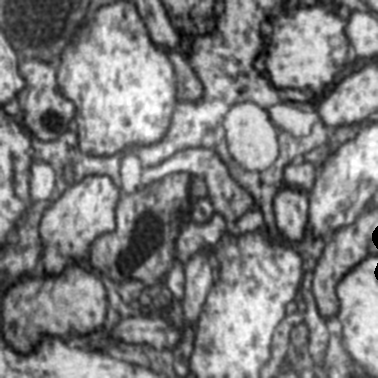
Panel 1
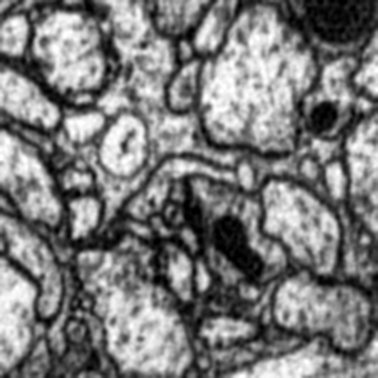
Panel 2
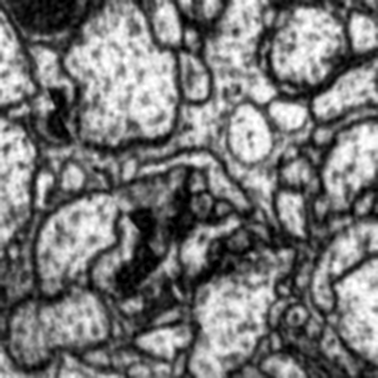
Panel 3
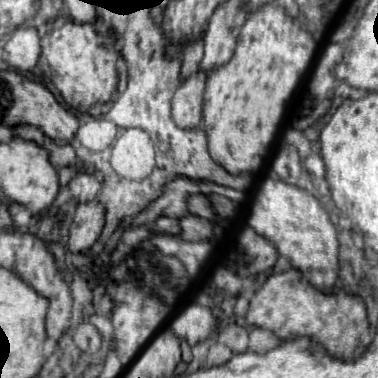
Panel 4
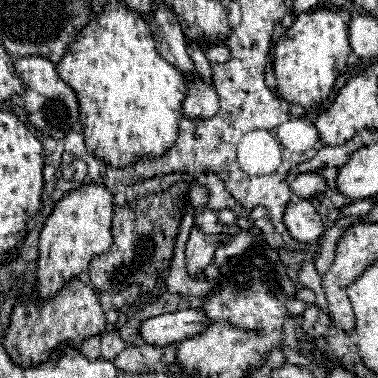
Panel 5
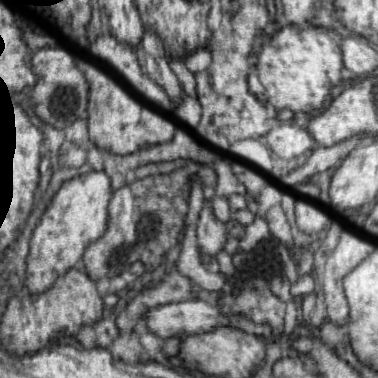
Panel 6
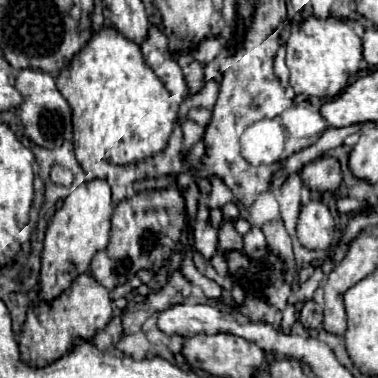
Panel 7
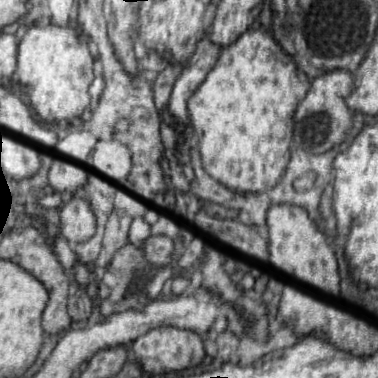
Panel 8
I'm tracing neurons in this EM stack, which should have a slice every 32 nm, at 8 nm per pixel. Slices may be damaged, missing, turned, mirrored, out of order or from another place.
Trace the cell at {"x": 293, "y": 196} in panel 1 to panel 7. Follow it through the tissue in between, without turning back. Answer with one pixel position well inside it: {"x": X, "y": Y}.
{"x": 316, "y": 228}

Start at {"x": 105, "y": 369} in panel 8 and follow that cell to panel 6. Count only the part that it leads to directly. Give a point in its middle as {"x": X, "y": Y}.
{"x": 291, "y": 371}

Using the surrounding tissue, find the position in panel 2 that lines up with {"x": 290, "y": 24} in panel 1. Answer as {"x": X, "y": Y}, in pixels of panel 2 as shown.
{"x": 84, "y": 24}

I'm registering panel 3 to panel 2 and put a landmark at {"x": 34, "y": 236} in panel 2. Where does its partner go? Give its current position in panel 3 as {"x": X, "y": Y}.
{"x": 339, "y": 237}

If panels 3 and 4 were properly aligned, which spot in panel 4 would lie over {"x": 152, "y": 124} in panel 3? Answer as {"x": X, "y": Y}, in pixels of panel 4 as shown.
{"x": 237, "y": 153}

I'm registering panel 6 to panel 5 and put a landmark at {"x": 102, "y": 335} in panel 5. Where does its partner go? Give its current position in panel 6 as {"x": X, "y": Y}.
{"x": 99, "y": 320}

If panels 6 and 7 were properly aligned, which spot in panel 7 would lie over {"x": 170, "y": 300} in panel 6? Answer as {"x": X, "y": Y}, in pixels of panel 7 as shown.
{"x": 173, "y": 303}

